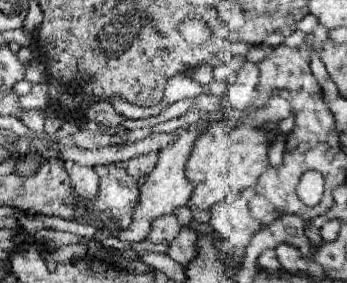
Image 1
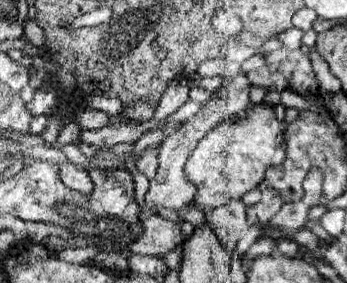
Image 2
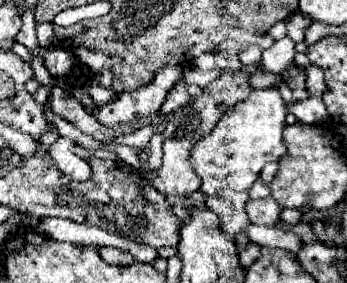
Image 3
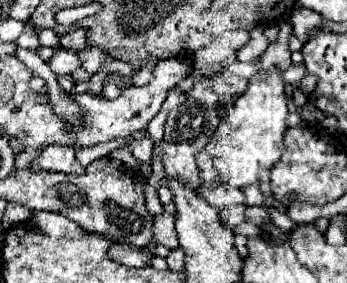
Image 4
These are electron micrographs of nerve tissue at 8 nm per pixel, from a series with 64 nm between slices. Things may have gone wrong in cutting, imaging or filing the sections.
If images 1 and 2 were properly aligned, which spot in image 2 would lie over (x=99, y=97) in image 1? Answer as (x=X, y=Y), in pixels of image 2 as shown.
(x=97, y=104)

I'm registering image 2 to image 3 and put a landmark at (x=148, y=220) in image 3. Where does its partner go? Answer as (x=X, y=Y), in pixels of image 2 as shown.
(x=146, y=227)

